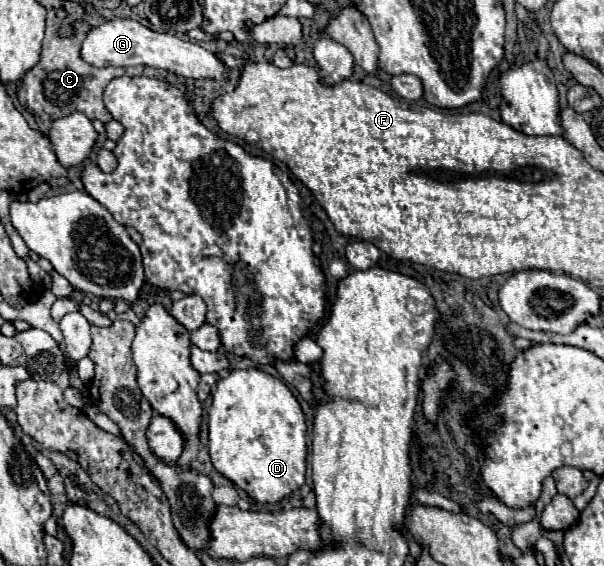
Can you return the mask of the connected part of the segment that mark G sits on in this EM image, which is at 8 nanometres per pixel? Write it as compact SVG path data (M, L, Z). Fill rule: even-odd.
M114 19L94 27L82 43L82 59L94 67L150 65L168 69L188 79L230 79L230 71L212 51L206 51L198 43L178 39L170 33L156 33L134 19Z

